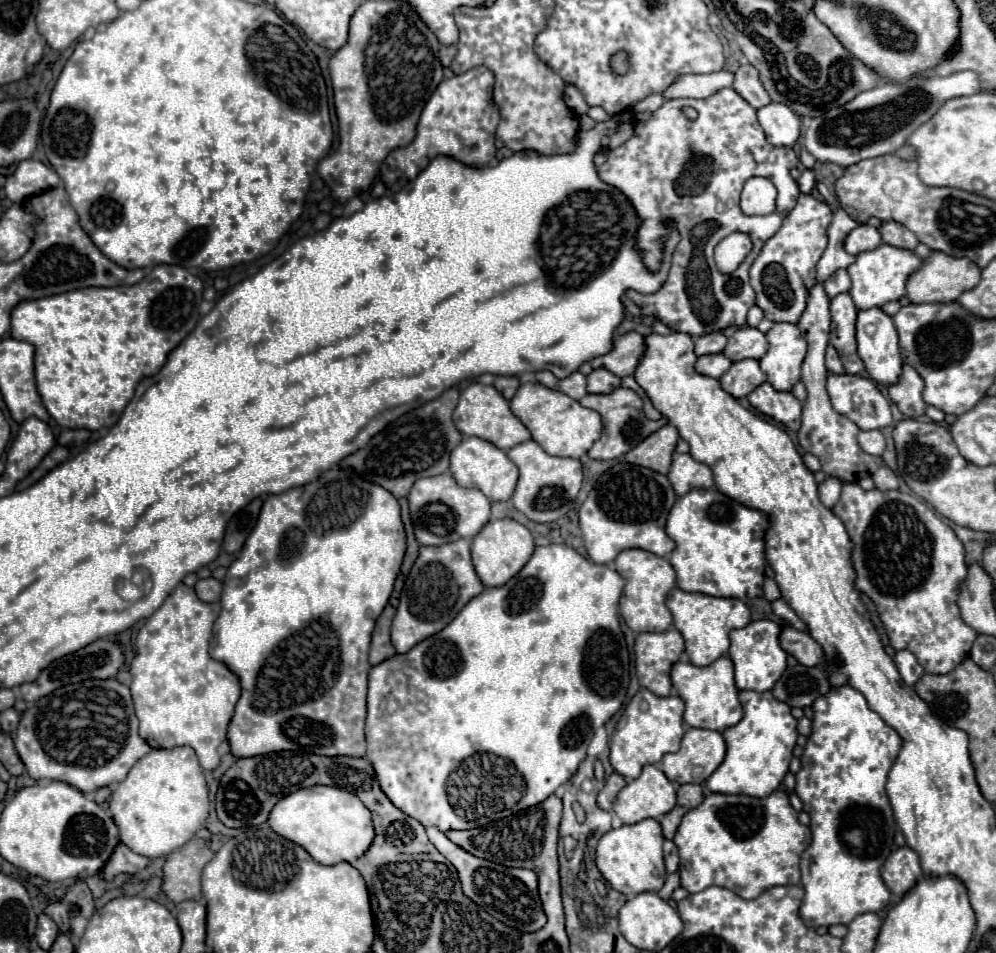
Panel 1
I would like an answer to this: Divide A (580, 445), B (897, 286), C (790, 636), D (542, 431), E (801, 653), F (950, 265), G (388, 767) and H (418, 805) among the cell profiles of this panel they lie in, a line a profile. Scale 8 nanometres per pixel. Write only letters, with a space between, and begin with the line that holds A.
A D
B
C E
F
G H

